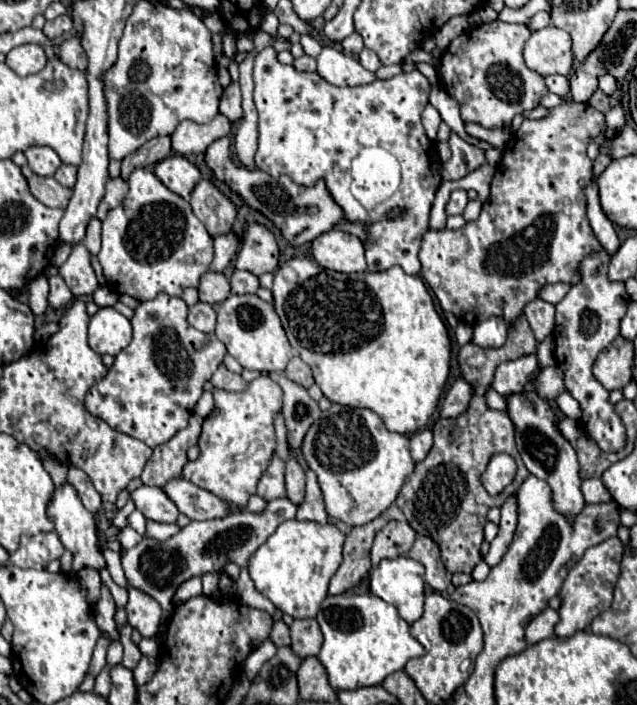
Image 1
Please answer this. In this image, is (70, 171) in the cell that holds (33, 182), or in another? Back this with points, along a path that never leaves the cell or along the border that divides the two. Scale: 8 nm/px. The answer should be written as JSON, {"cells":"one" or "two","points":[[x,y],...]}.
{"cells":"two","points":[[54,176],[54,179],[56,179],[58,183],[61,183],[66,187],[73,188]]}

